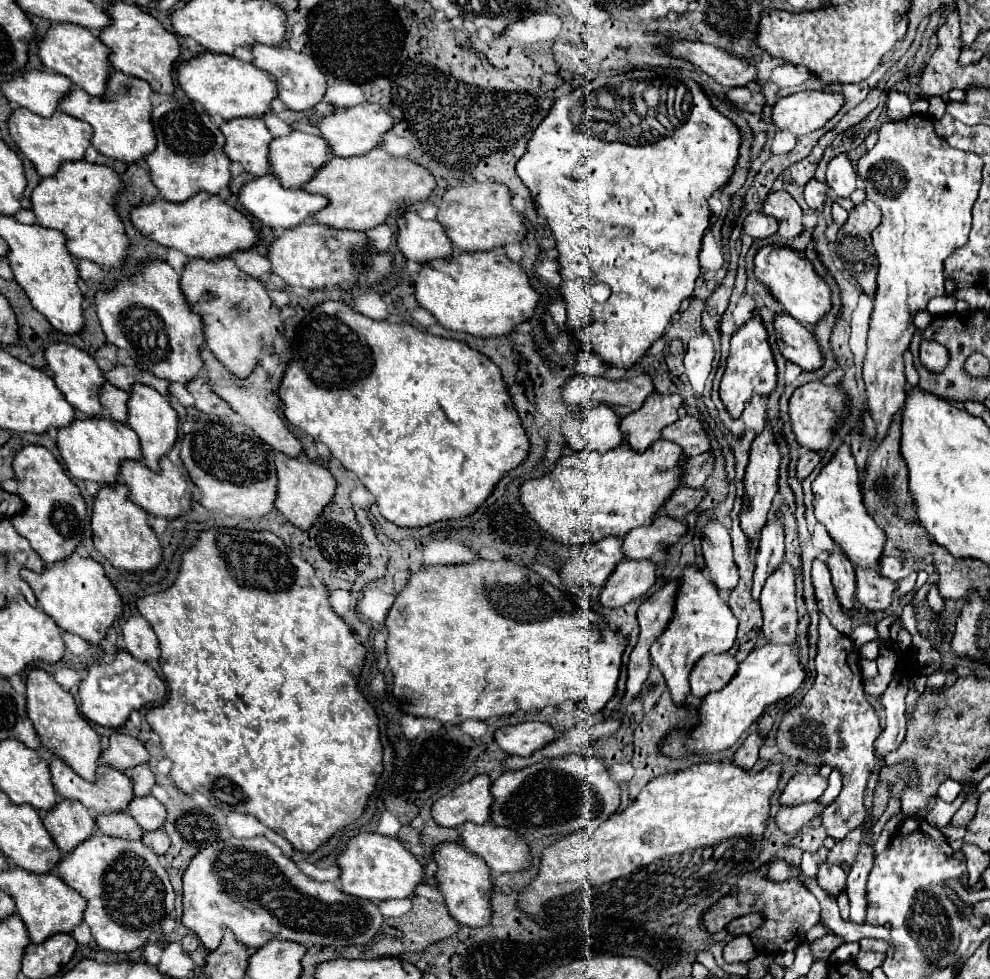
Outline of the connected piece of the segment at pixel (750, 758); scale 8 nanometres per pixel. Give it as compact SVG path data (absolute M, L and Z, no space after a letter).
M751 732L745 738L745 742L739 746L739 750L735 752L733 762L739 768L743 768L743 770L751 770L757 764L757 760L759 760L759 748L761 748L761 744L763 744L761 736L757 732Z

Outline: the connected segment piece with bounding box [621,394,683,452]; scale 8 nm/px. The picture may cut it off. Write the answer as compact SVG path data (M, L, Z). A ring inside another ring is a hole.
M651 394L645 404L621 420L621 432L625 444L637 452L645 452L655 440L661 438L661 428L673 424L679 418L683 400L679 396Z

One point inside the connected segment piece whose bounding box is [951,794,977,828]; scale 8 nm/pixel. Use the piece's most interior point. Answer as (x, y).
(965, 813)

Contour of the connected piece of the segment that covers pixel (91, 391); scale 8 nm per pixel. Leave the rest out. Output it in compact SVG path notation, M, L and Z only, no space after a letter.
M53 342L47 350L45 350L45 360L49 370L53 372L53 380L59 388L59 392L65 396L65 400L79 410L83 416L97 416L101 414L101 404L99 404L99 386L105 382L103 372L99 370L97 362L85 352L79 350L73 344L65 344L65 342Z

